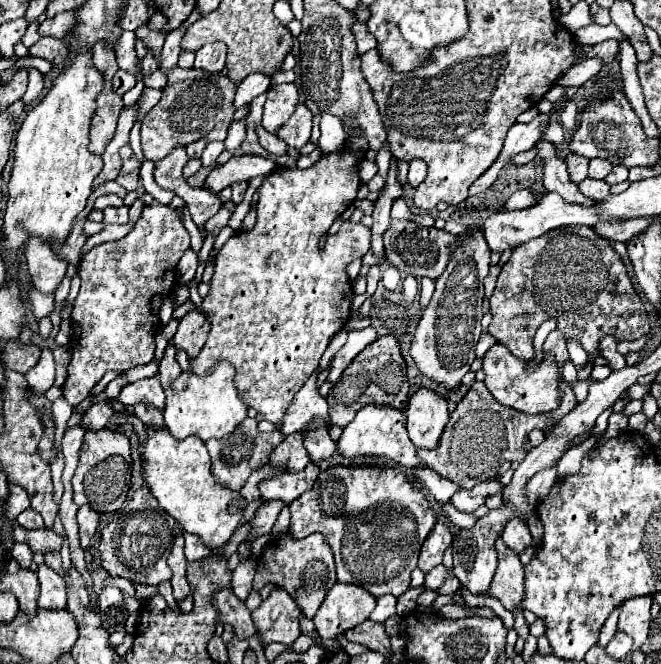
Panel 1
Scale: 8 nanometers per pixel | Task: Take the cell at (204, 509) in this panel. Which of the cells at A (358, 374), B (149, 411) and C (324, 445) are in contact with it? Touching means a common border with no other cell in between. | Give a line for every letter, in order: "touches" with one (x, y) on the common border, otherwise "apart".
A: apart
B: touches (153, 427)
C: apart

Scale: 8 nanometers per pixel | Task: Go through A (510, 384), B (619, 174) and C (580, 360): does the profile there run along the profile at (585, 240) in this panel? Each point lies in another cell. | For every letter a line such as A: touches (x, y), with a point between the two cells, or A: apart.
A: touches (510, 352)
B: apart
C: touches (580, 345)

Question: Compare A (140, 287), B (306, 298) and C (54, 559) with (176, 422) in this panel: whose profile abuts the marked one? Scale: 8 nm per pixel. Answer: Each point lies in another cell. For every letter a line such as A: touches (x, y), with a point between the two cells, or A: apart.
A: apart
B: touches (233, 378)
C: apart

